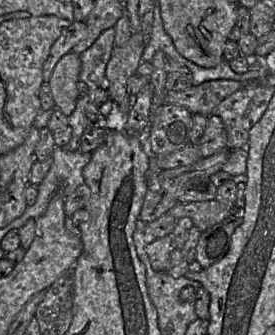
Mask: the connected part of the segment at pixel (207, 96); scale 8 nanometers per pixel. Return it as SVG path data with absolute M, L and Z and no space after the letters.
M235 80L207 81L185 91L166 92L164 104L182 106L192 115L210 116L222 100L242 89L246 84Z

